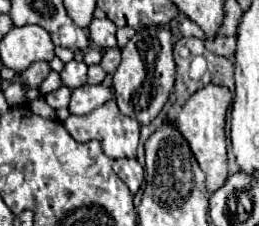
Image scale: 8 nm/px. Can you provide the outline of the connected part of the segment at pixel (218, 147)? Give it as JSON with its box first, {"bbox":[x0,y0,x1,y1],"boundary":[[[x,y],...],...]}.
{"bbox":[177,85,231,193],"boundary":[[[205,85],[203,89],[195,91],[187,103],[183,105],[181,113],[177,115],[177,127],[183,133],[183,137],[187,137],[191,151],[195,153],[201,169],[205,171],[207,179],[207,191],[213,193],[217,191],[225,179],[227,179],[227,137],[225,137],[225,117],[227,117],[227,109],[231,105],[231,91],[225,85]]]}

